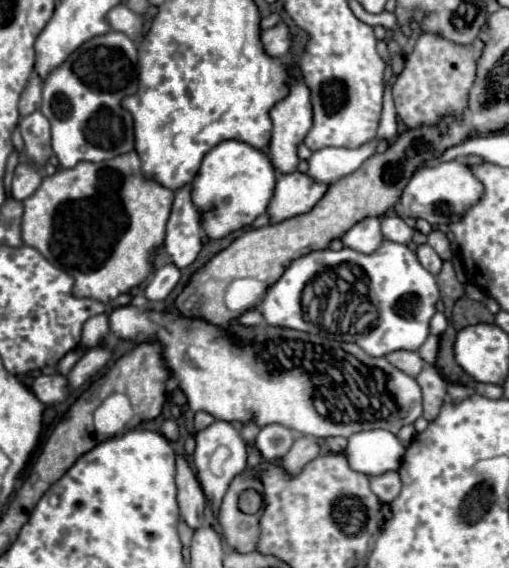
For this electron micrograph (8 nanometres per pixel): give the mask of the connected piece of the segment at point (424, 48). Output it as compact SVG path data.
M423 33L413 51L405 55L405 69L393 85L393 99L399 119L415 129L419 125L435 125L445 115L461 117L469 105L469 91L475 83L477 55L471 45L459 45L437 33Z

